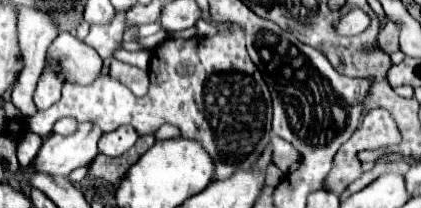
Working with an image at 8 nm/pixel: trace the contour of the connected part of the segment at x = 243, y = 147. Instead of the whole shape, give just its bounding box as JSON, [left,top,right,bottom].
[27,25,271,179]

